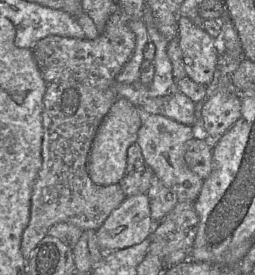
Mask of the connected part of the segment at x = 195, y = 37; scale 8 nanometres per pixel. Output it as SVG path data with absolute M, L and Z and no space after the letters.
M178 16L178 43L187 77L200 85L209 86L217 71L220 47L200 27L184 16Z

